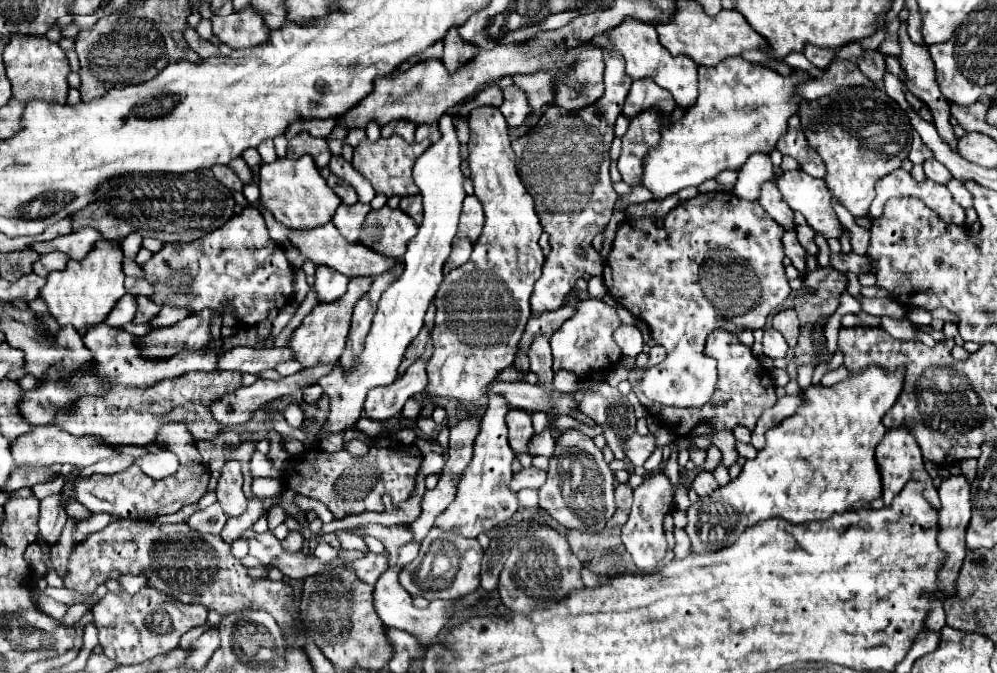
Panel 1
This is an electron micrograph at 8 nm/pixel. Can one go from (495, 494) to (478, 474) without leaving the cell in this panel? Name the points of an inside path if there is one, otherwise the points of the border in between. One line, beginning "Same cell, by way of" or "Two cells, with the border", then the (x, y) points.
Same cell, by way of (495, 495), (482, 497)

